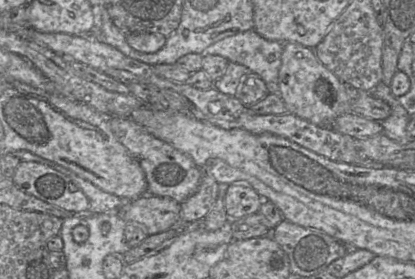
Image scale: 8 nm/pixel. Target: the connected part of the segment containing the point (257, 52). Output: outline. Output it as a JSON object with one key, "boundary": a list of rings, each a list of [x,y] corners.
{"boundary":[[[252,29],[238,32],[211,44],[202,55],[222,56],[229,62],[245,66],[250,72],[257,74],[266,83],[269,93],[278,95],[278,73],[281,66],[282,52],[282,43],[267,40]]]}

